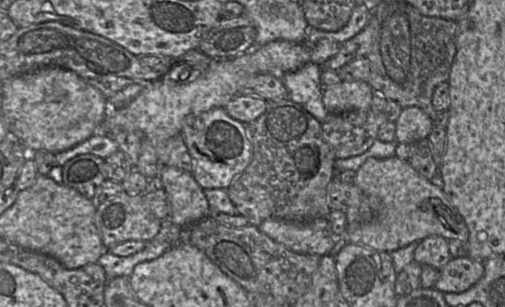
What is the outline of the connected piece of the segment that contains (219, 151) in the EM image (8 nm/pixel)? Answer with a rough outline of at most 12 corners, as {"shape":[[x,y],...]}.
{"shape":[[224,108],[181,133],[203,189],[228,189],[252,160],[247,125]]}

